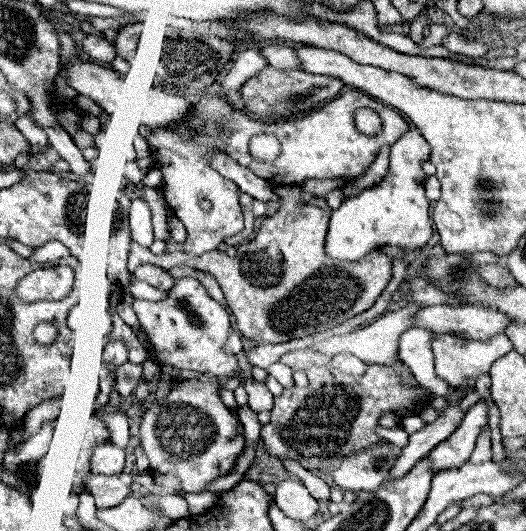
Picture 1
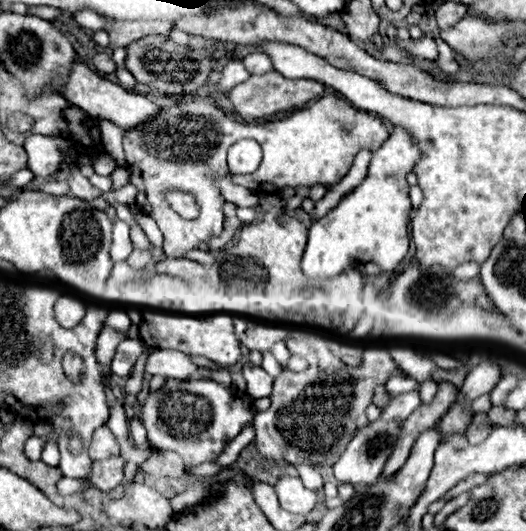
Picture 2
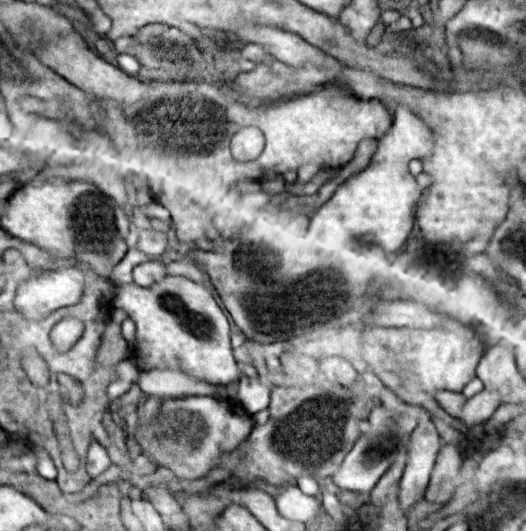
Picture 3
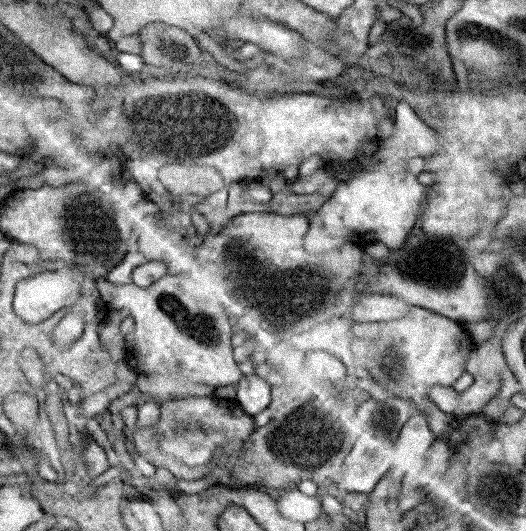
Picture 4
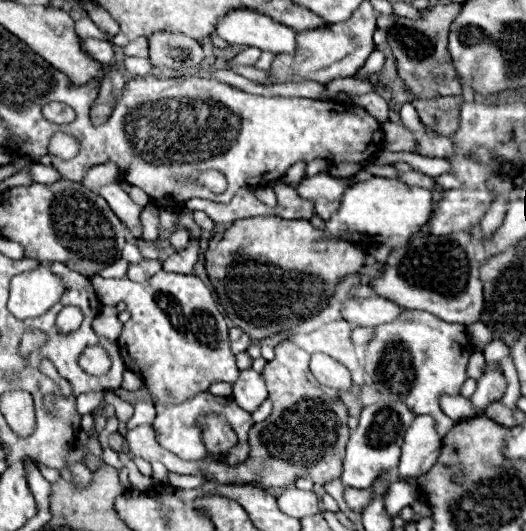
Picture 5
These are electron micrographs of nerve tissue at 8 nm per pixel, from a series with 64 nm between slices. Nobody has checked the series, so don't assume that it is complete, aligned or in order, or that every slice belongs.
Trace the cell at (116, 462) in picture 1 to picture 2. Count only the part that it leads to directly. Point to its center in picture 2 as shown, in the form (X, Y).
(104, 444)

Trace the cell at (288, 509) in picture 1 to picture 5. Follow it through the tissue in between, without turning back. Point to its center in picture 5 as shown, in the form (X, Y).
(295, 502)

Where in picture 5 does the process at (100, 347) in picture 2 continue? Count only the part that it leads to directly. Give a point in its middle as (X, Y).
(106, 325)

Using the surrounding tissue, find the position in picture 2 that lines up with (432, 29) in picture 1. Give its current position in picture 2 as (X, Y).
(412, 35)

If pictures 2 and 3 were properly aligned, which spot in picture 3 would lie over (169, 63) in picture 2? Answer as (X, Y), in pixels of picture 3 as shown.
(172, 50)

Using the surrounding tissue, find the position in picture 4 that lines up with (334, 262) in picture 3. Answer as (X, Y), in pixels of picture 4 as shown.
(322, 260)

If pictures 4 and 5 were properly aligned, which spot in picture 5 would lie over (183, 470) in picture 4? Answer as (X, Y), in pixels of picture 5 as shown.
(178, 466)

